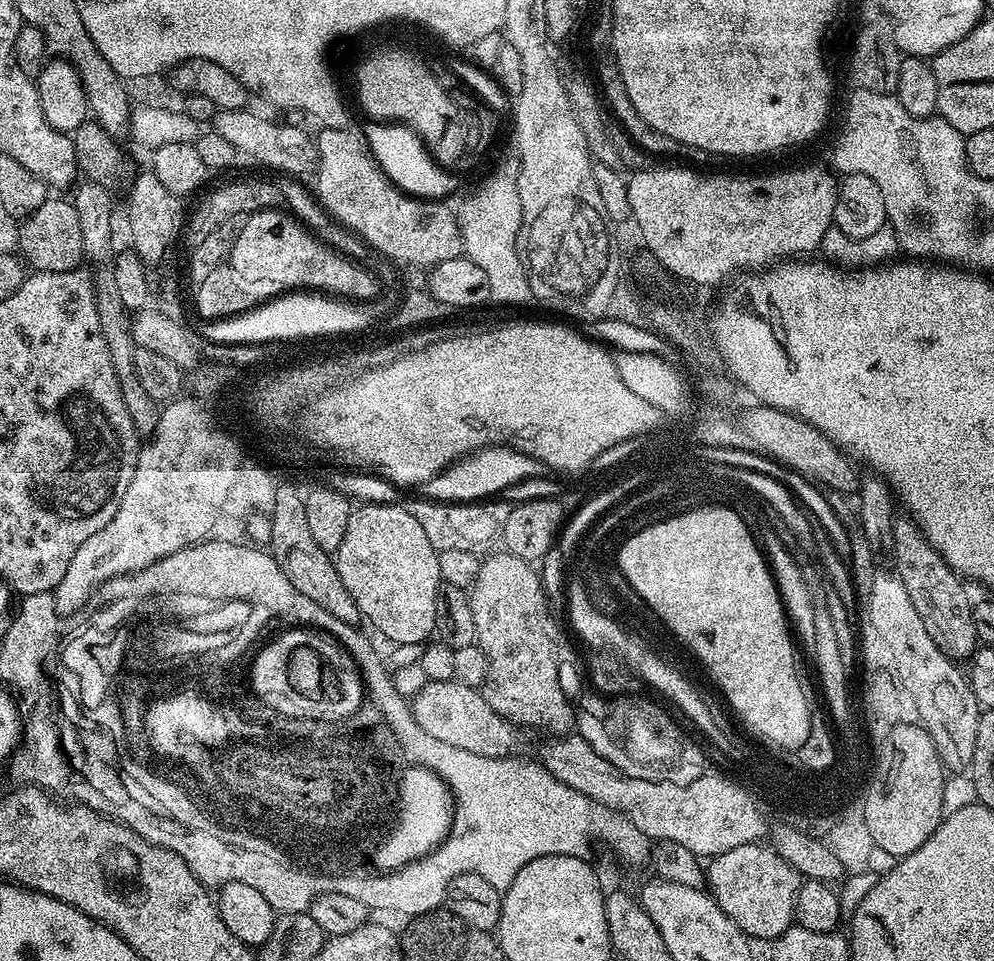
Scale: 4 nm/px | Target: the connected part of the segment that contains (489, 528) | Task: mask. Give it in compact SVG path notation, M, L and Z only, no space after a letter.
M421 498L422 500L403 501L402 506L422 526L426 538L430 538L430 546L434 546L437 553L446 550L470 550L479 553L480 548L493 542L499 537L508 517L509 505L504 502L463 502L440 503L439 500Z

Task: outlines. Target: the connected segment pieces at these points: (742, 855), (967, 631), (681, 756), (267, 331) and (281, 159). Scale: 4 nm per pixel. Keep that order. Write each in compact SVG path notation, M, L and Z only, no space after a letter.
M757 842L746 846L734 846L734 850L726 850L711 857L706 864L706 888L718 906L728 917L743 930L745 936L753 941L771 942L784 933L784 929L793 927L796 911L796 895L802 883L802 877L790 862L786 862L777 854L776 849Z
M911 517L893 519L891 538L890 555L896 559L895 575L906 586L906 595L910 597L914 610L918 610L918 618L922 618L926 634L930 634L930 638L934 638L934 642L953 661L967 661L976 651L978 641L972 617L973 601L968 600L965 581L940 557L934 546L930 546Z
M589 690L578 700L578 708L584 713L578 716L578 734L602 758L614 767L639 780L650 782L674 782L686 786L704 775L709 760L701 745L669 717L652 700L643 698L609 698Z
M296 290L291 294L280 294L261 303L254 310L241 316L226 316L203 325L204 336L213 345L247 346L270 345L271 340L304 340L307 336L332 336L335 332L352 332L368 320L364 306L333 298L328 294L313 294L308 290Z
M220 110L216 113L214 130L236 148L241 157L249 156L268 168L277 168L284 174L300 174L296 172L313 171L316 159L316 141L307 136L300 128L292 124L275 124L272 120L263 120L249 110Z

